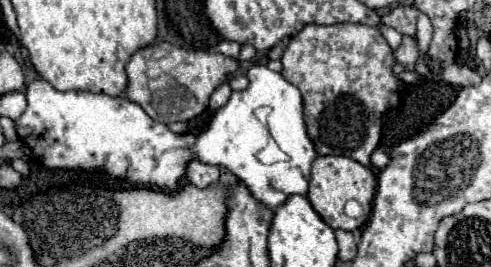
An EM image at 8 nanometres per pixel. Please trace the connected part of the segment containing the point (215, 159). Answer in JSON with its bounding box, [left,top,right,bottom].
[16,65,316,209]

